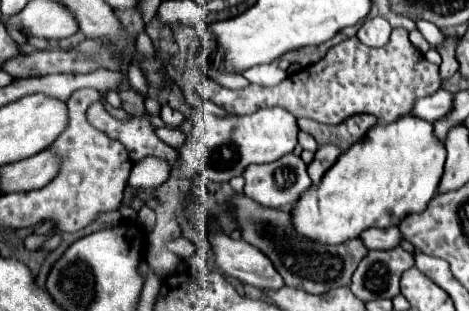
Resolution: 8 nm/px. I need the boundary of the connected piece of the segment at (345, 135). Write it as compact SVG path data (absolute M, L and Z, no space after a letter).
M358 114L338 126L322 126L320 122L306 120L306 118L300 118L298 126L300 126L300 130L314 136L318 146L334 144L344 152L346 148L350 148L352 142L358 142L370 130L370 126L374 126L376 122L378 122L378 118L374 118L370 114Z

